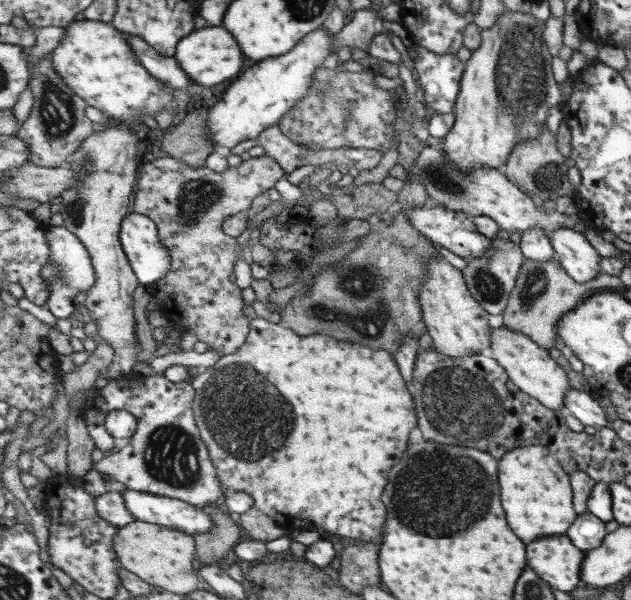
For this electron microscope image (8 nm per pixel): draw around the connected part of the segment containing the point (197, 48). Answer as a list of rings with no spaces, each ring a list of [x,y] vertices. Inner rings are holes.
[[[206,26],[185,36],[178,43],[175,57],[192,83],[196,83],[199,87],[211,87],[224,80],[230,80],[240,74],[244,68],[244,54],[242,54],[238,42],[234,40],[234,36],[224,26],[216,26],[216,28]]]

